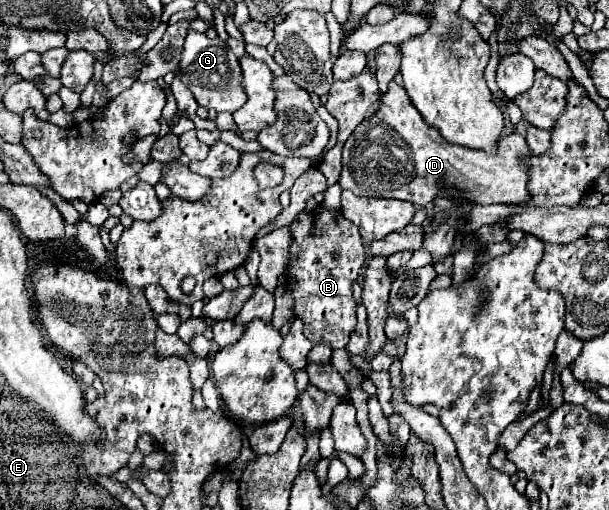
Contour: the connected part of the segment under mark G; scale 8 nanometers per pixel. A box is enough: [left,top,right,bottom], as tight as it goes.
[180,30,246,112]

